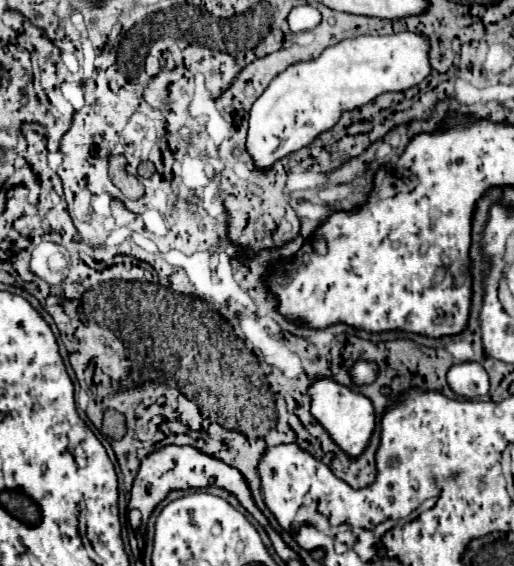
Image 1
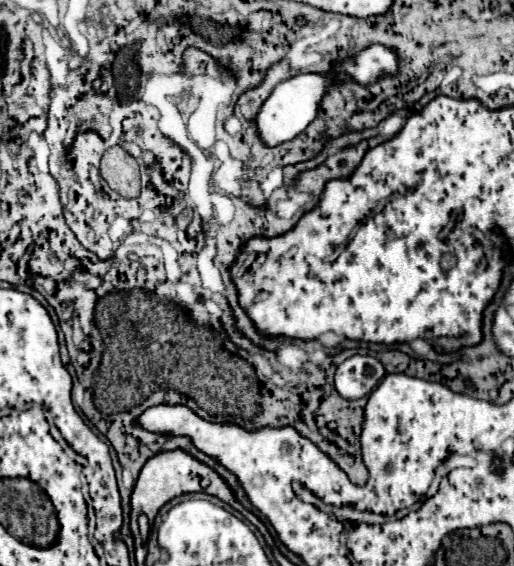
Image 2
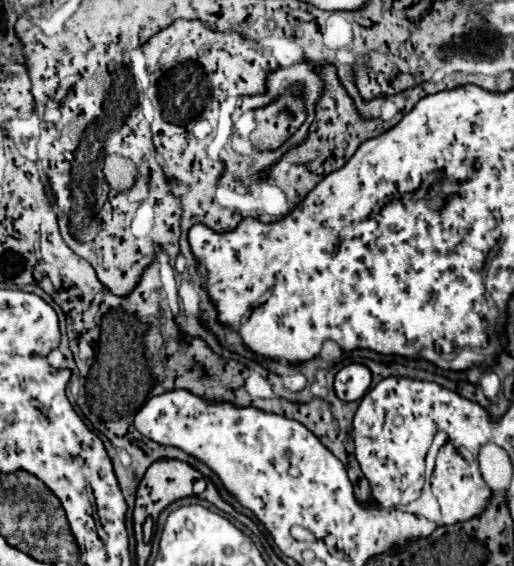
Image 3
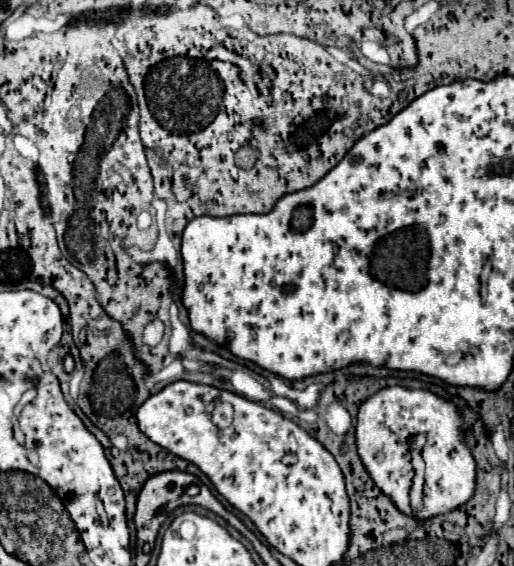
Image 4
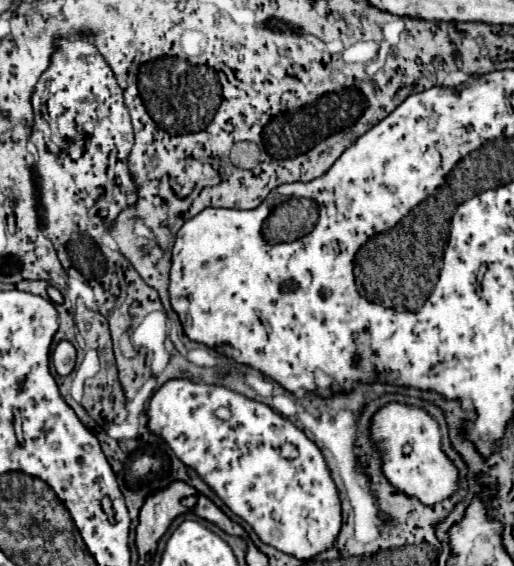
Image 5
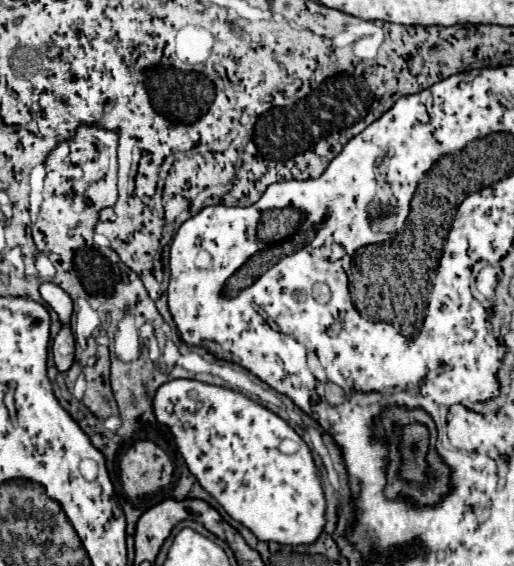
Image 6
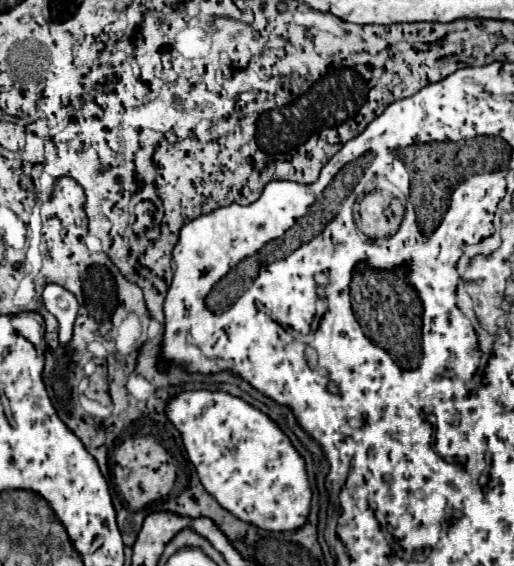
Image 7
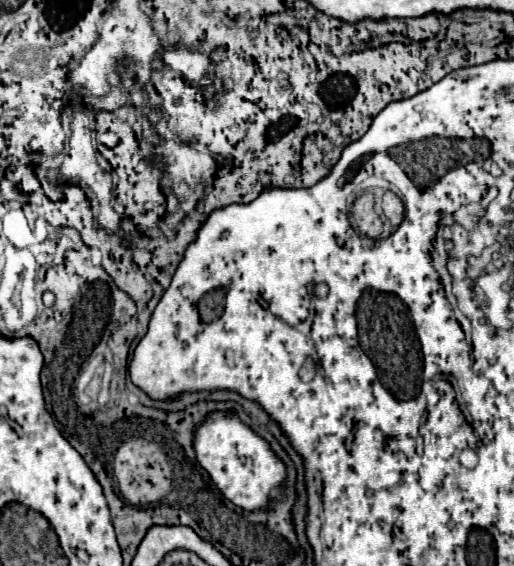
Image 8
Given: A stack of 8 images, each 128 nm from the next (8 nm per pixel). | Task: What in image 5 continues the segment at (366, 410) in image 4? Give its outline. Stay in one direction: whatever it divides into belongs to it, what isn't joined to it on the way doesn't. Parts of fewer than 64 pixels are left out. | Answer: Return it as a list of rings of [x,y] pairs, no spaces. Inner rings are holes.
[[[402,404],[384,406],[374,416],[372,436],[382,452],[384,474],[388,476],[388,480],[392,484],[398,484],[402,492],[408,492],[408,496],[416,496],[420,502],[432,506],[456,490],[458,472],[456,472],[454,464],[440,450],[438,424],[420,408],[402,406]],[[404,444],[406,445],[404,446]],[[402,446],[404,446],[403,452],[410,452],[412,449],[412,454],[404,456]]]

